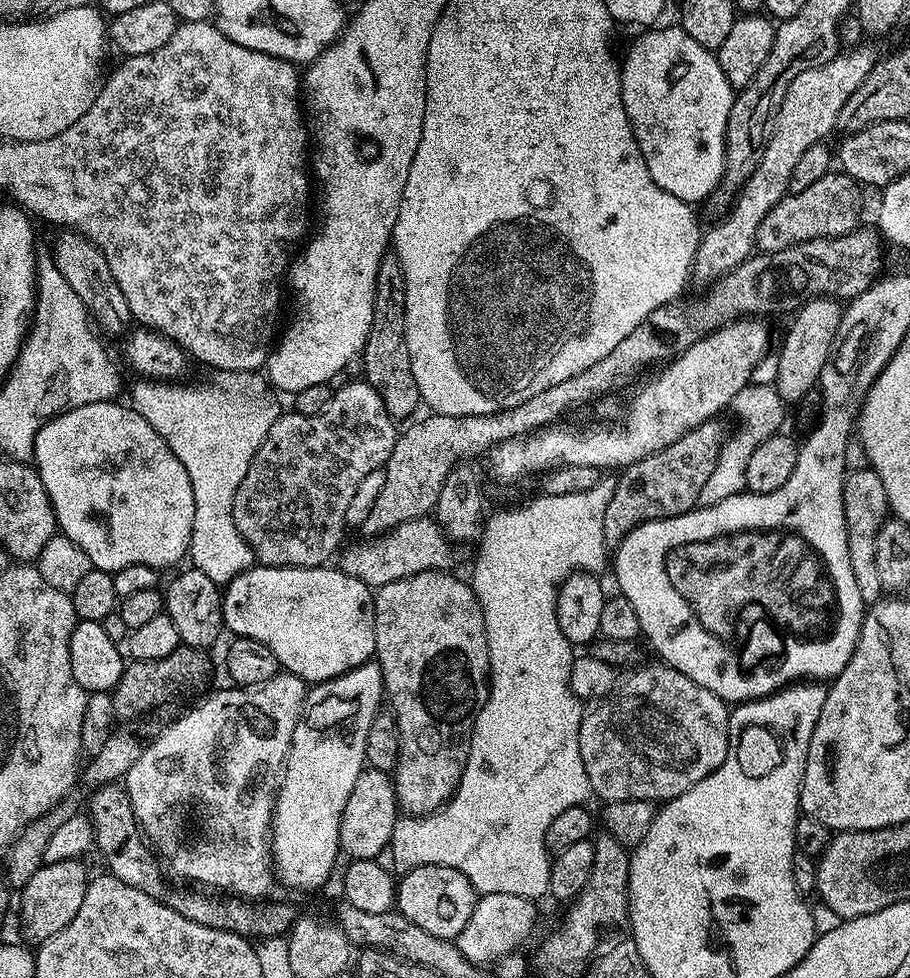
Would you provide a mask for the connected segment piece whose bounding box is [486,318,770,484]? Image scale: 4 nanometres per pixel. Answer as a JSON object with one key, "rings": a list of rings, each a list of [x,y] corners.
{"rings":[[[737,318],[730,324],[725,324],[723,328],[720,328],[716,332],[710,333],[708,336],[702,337],[698,342],[694,342],[682,353],[679,353],[675,358],[669,359],[667,363],[663,365],[664,368],[657,374],[653,380],[648,380],[636,393],[632,396],[632,401],[628,404],[628,409],[625,410],[621,416],[616,416],[613,420],[596,420],[593,424],[584,424],[579,428],[576,424],[564,424],[568,422],[557,422],[549,427],[542,428],[538,432],[530,432],[527,436],[515,436],[510,438],[506,442],[497,444],[491,452],[487,453],[486,461],[488,460],[488,468],[492,471],[492,476],[496,480],[501,480],[504,484],[512,484],[515,480],[520,480],[523,476],[528,476],[531,472],[535,474],[543,473],[550,468],[560,468],[564,464],[573,464],[574,466],[594,466],[601,470],[607,470],[607,468],[616,468],[615,470],[623,470],[628,468],[634,462],[638,462],[642,458],[646,458],[650,454],[654,454],[658,450],[662,450],[666,446],[670,446],[674,442],[678,442],[680,436],[684,436],[690,430],[694,430],[702,422],[719,417],[720,411],[727,409],[731,405],[734,394],[738,394],[738,390],[742,390],[750,383],[752,379],[752,372],[758,366],[758,362],[762,362],[765,356],[769,355],[770,348],[768,348],[768,328],[764,325],[765,321],[760,318]]]}

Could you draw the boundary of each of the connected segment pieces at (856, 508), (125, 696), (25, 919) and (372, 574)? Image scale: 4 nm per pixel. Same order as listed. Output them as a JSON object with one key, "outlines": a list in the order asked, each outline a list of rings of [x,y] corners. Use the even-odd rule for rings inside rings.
{"outlines":[[[[872,467],[848,472],[844,477],[843,502],[846,534],[850,542],[850,564],[854,566],[854,576],[858,578],[858,590],[862,590],[865,605],[871,606],[886,592],[884,578],[878,574],[877,565],[878,530],[890,516],[886,486],[882,486],[882,478],[878,478]]],[[[181,646],[174,650],[174,654],[166,654],[166,658],[125,663],[122,678],[112,692],[117,717],[121,721],[130,722],[126,720],[144,716],[151,708],[160,708],[163,704],[170,703],[175,696],[180,696],[191,688],[202,687],[208,680],[208,671],[212,668],[208,655],[207,651]]],[[[80,860],[45,863],[38,870],[34,870],[34,878],[30,878],[30,882],[26,882],[24,887],[19,889],[20,935],[29,945],[39,946],[42,942],[46,942],[46,938],[54,938],[54,934],[70,926],[74,914],[78,914],[82,898],[86,898],[90,879],[90,873],[82,865]]],[[[431,515],[402,522],[388,532],[361,541],[361,544],[352,544],[339,553],[338,567],[341,572],[358,578],[373,590],[386,586],[386,582],[398,582],[398,578],[410,578],[410,574],[451,569],[451,564],[456,560],[456,548],[452,540]]]]}

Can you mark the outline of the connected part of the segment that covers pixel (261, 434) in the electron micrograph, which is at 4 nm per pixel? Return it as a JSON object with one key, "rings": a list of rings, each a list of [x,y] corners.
{"rings":[[[216,372],[213,384],[184,384],[185,382],[161,382],[147,378],[137,379],[132,388],[131,407],[136,409],[170,446],[170,450],[186,466],[188,487],[194,490],[194,526],[188,537],[188,556],[191,567],[202,570],[210,582],[227,586],[234,577],[257,563],[252,548],[238,534],[234,526],[234,494],[250,470],[258,446],[266,438],[270,426],[281,415],[282,408],[276,405],[277,397],[267,379],[256,372]]]}

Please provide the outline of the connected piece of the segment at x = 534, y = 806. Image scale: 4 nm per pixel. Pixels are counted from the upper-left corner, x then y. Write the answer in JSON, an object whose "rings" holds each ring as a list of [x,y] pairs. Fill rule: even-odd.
{"rings":[[[536,494],[533,500],[528,500],[525,504],[518,505],[517,508],[508,508],[505,512],[496,512],[492,517],[489,515],[483,521],[483,529],[478,537],[480,550],[476,554],[476,565],[472,568],[470,583],[478,598],[480,608],[484,612],[490,669],[488,700],[482,706],[480,713],[476,715],[472,736],[468,739],[466,766],[456,792],[446,801],[443,808],[437,808],[435,812],[404,814],[397,819],[390,845],[390,856],[392,852],[390,868],[393,873],[403,874],[414,870],[420,864],[446,866],[466,874],[472,887],[480,894],[518,894],[522,898],[536,902],[539,901],[540,895],[548,892],[552,856],[544,845],[546,826],[550,826],[550,822],[554,822],[554,818],[558,818],[562,810],[570,810],[570,806],[587,805],[589,803],[587,800],[590,800],[592,796],[590,778],[586,778],[586,766],[582,766],[582,754],[578,750],[578,734],[585,705],[574,694],[570,682],[570,666],[574,659],[574,648],[562,634],[562,626],[558,626],[556,613],[556,595],[560,592],[560,587],[564,585],[564,580],[585,567],[583,554],[576,552],[576,504],[578,504],[578,497],[574,494],[554,494],[553,496]]]}

